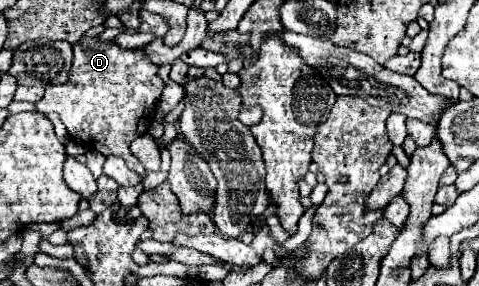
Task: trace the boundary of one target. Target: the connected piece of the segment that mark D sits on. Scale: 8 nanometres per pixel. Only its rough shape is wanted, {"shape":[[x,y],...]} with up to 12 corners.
{"shape":[[83,34],[35,106],[73,140],[142,165],[165,82],[143,50]]}

